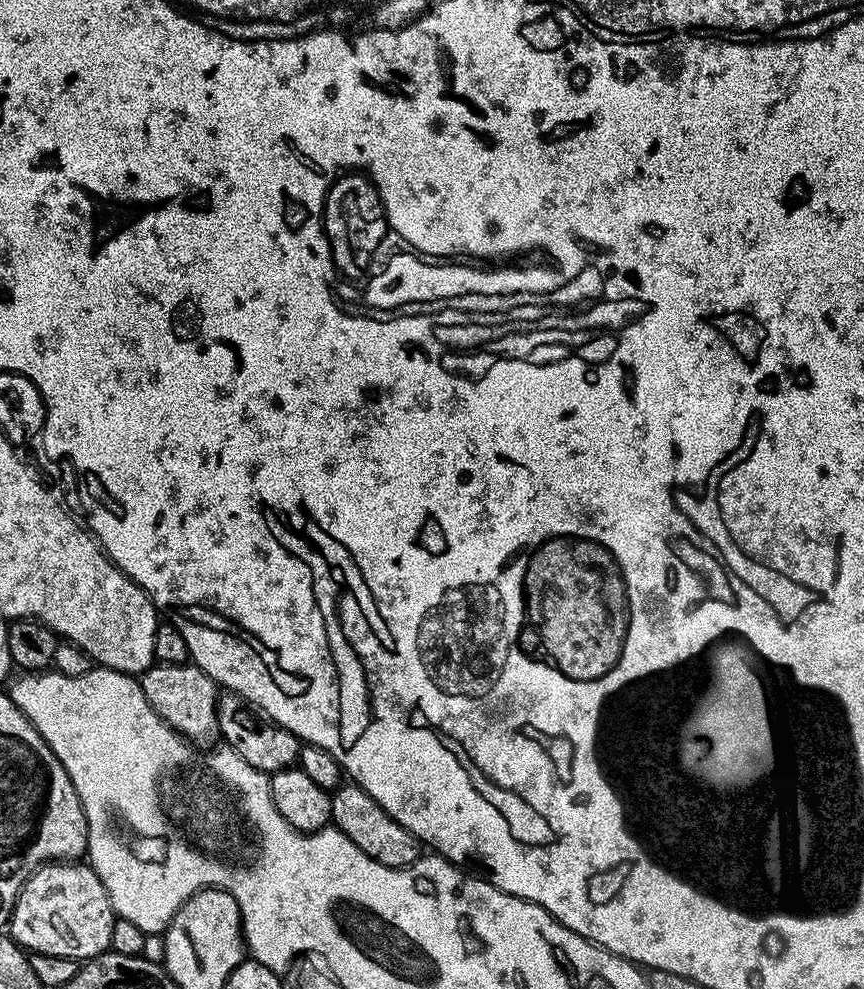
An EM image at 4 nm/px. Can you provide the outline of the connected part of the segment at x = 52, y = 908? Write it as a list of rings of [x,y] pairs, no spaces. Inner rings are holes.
[[[53,862],[37,868],[24,884],[16,905],[12,907],[10,935],[29,953],[54,954],[83,962],[111,949],[110,930],[113,919],[112,903],[93,868],[84,862]]]

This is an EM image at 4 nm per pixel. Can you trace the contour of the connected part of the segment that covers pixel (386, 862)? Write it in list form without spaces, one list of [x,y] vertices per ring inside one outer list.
[[[344,782],[331,793],[331,798],[331,823],[346,834],[362,854],[374,858],[374,862],[382,862],[382,866],[387,868],[409,868],[420,859],[422,845],[416,836],[410,834],[406,826],[398,826],[398,822],[394,822],[394,818],[390,818],[390,814],[386,814],[386,810],[382,810],[382,806],[378,806],[378,802],[374,802],[374,798],[370,798],[360,785]]]

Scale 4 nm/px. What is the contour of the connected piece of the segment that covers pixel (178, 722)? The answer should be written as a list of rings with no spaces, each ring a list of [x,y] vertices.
[[[156,664],[143,673],[139,681],[146,702],[185,740],[197,746],[208,746],[212,739],[220,736],[216,717],[218,686],[195,664]]]

